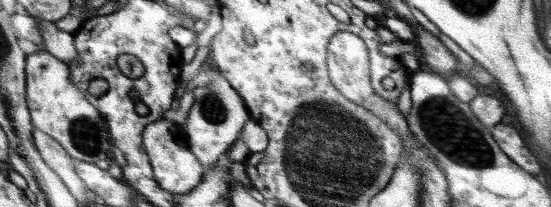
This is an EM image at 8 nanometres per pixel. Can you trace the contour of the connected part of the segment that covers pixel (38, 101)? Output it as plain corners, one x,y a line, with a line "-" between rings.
46,50
26,55
25,93
33,127
45,132
78,161
96,164
111,150
107,120
94,108
72,80
70,64
52,57

